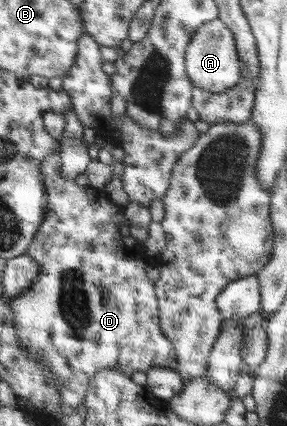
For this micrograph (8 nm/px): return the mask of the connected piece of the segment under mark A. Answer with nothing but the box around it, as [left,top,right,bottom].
[185,19,241,93]

